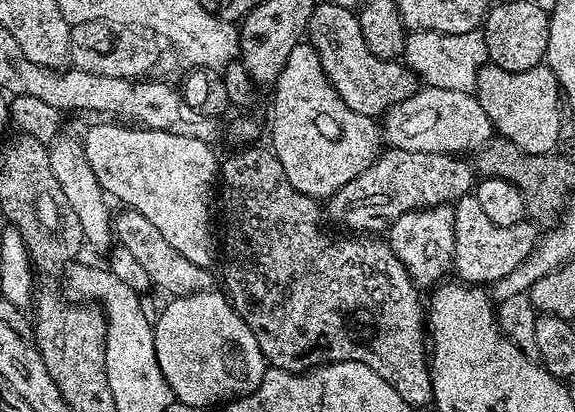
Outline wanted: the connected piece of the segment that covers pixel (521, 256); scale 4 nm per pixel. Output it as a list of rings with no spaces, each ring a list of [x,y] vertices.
[[[474,195],[462,197],[454,202],[455,211],[455,263],[453,273],[460,282],[476,287],[487,287],[496,281],[505,279],[509,271],[517,271],[525,259],[539,243],[541,229],[538,224],[524,219],[509,227],[501,227],[485,215],[481,203]]]

